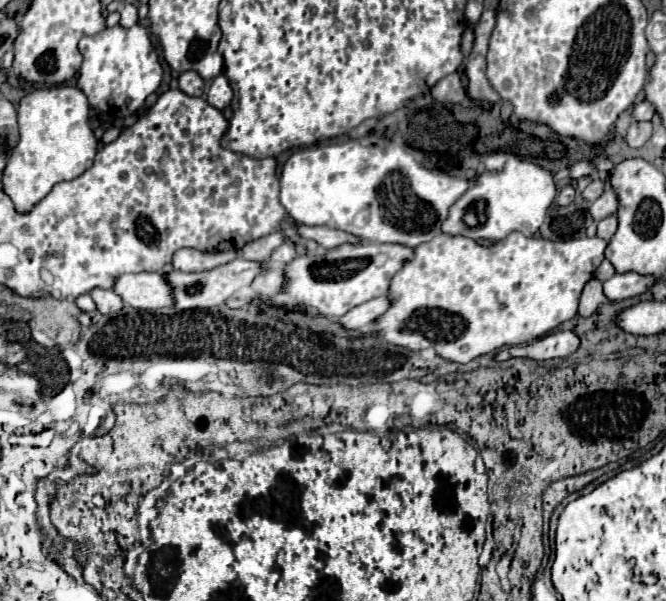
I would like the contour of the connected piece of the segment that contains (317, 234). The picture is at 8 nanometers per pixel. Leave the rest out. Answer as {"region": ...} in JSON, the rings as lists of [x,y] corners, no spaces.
{"region":[[[297,224],[295,232],[299,234],[299,238],[303,238],[303,240],[315,240],[323,248],[337,248],[339,244],[345,244],[345,242],[359,242],[359,238],[355,238],[355,236],[351,236],[351,234],[343,232],[343,230],[327,228],[327,226]]]}

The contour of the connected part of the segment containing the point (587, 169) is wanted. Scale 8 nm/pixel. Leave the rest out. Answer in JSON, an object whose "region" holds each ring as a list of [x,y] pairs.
{"region":[[[575,162],[569,166],[569,178],[571,180],[579,180],[583,176],[591,176],[595,174],[595,162]]]}

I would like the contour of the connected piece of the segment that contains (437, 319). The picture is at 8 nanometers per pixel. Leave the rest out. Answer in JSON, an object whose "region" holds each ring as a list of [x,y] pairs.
{"region":[[[511,232],[507,238],[491,244],[491,246],[481,246],[477,244],[475,240],[471,238],[465,238],[465,236],[449,236],[449,234],[439,234],[435,236],[433,240],[429,242],[423,242],[419,246],[413,248],[413,258],[395,274],[395,278],[391,280],[391,286],[389,286],[389,292],[387,292],[387,298],[389,298],[389,308],[373,322],[373,334],[383,338],[387,344],[391,346],[399,346],[399,348],[407,348],[407,350],[413,350],[413,352],[419,352],[419,350],[427,350],[427,348],[433,348],[437,352],[437,356],[441,356],[443,360],[447,362],[459,362],[459,364],[465,364],[481,354],[489,354],[489,352],[497,352],[499,348],[503,346],[519,346],[519,344],[527,344],[531,340],[537,340],[541,336],[545,336],[549,330],[553,330],[555,326],[559,326],[561,322],[565,320],[571,320],[575,314],[577,314],[577,302],[579,302],[579,296],[581,296],[581,290],[585,286],[587,280],[593,278],[595,270],[599,268],[599,264],[603,262],[603,252],[605,252],[605,246],[607,246],[607,240],[599,240],[597,236],[581,238],[575,238],[575,240],[567,240],[567,242],[551,242],[551,240],[545,240],[541,236],[523,236],[521,232]]]}

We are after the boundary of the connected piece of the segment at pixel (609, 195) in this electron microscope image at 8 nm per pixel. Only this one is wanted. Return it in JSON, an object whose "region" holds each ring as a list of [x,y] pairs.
{"region":[[[607,186],[605,192],[603,192],[595,202],[591,202],[589,214],[591,214],[591,218],[593,218],[595,222],[599,222],[599,220],[615,214],[615,208],[617,208],[617,206],[619,206],[619,204],[615,204],[615,192],[611,192],[611,188]]]}

